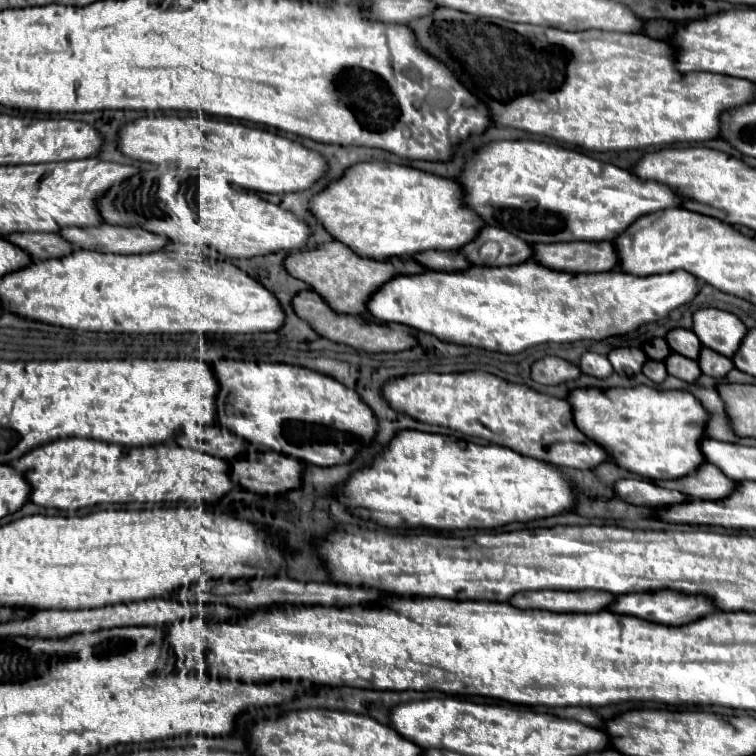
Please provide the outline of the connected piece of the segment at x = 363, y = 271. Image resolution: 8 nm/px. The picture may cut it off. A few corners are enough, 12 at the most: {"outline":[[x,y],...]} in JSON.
{"outline":[[341,242],[293,252],[283,266],[335,312],[365,314],[411,256],[361,258]]}

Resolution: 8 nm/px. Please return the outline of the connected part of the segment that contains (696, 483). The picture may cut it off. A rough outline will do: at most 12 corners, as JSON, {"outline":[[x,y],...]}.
{"outline":[[709,462],[655,484],[697,500],[725,500],[737,488]]}

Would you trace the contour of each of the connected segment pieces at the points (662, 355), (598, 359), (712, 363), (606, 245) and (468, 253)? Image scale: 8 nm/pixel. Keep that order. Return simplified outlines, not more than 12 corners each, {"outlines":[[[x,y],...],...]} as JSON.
{"outlines":[[[651,338],[643,350],[651,360],[671,354],[665,338]],[[595,352],[581,356],[579,368],[587,376],[609,378],[613,368]],[[701,348],[697,362],[703,374],[723,380],[731,358]],[[611,242],[535,246],[535,262],[557,272],[609,272]],[[483,228],[459,250],[475,266],[513,266],[533,250],[507,230]]]}

